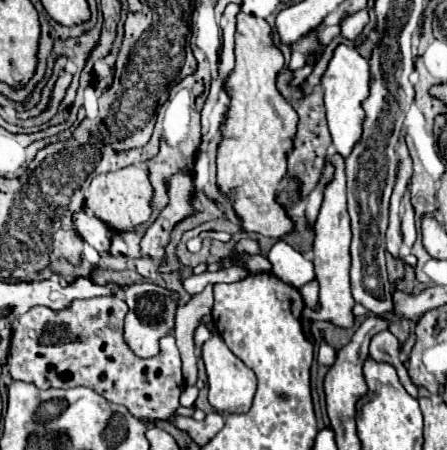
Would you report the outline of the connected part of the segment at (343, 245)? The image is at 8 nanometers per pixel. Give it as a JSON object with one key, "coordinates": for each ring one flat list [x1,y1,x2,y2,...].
{"coordinates":[[335,153,327,159,335,173,333,179,325,185,323,191,323,205,319,211,319,217,315,221,315,241,313,241,313,265,315,265,315,277,319,281,319,303,321,309,314,311,305,306,302,318,313,321,333,321,339,327,351,327,353,325,353,297,350,289,350,244,351,223,347,213,347,193,345,193,345,159]]}

